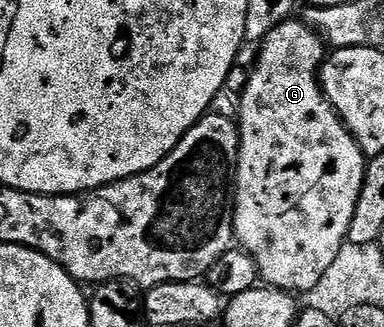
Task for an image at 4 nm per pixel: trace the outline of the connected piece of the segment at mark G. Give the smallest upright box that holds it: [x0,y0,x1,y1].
[233,17,367,293]

